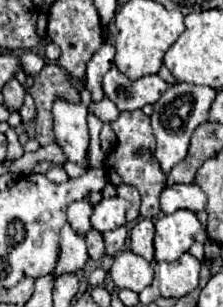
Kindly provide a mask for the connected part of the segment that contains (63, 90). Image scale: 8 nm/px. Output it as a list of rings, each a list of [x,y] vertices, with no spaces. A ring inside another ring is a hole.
[[[45,64],[43,70],[35,76],[33,86],[29,88],[29,94],[35,100],[37,106],[37,142],[41,146],[47,146],[53,142],[53,102],[55,100],[69,100],[77,102],[79,92],[71,84],[67,72],[59,64]]]

